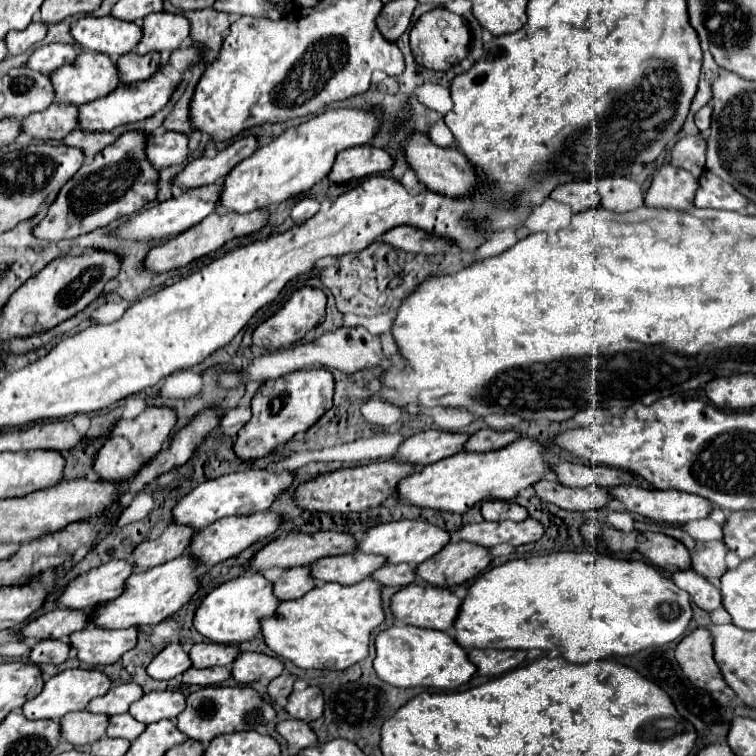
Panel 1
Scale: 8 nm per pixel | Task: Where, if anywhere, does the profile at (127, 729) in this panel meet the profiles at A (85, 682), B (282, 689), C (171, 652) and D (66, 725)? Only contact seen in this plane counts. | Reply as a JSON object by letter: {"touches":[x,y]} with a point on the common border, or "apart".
{"A":"apart","B":"apart","C":"apart","D":{"touches":[106,727]}}

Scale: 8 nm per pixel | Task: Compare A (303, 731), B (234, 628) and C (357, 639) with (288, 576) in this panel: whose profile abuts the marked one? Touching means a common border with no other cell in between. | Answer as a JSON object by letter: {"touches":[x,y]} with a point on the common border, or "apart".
{"A":"apart","B":{"touches":[272,593]},"C":{"touches":[300,596]}}

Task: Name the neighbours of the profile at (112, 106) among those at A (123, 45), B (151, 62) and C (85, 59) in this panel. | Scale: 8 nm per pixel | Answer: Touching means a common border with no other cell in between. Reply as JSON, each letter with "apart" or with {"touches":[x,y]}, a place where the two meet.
{"A":"apart","B":{"touches":[141,82]},"C":{"touches":[99,98]}}

